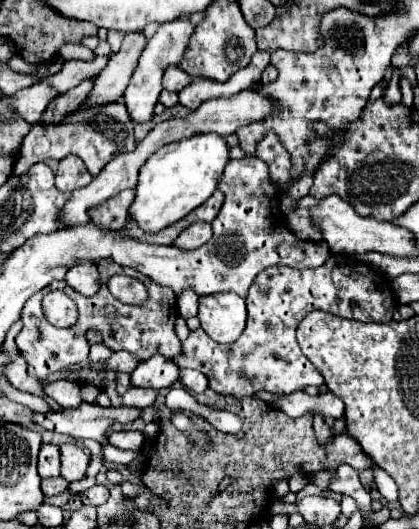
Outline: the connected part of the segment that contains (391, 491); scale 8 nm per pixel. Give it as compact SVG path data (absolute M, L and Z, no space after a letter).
M373 465L373 471L375 471L375 485L377 485L377 491L389 501L389 503L395 503L399 499L399 493L397 493L397 485L395 481L377 465Z

